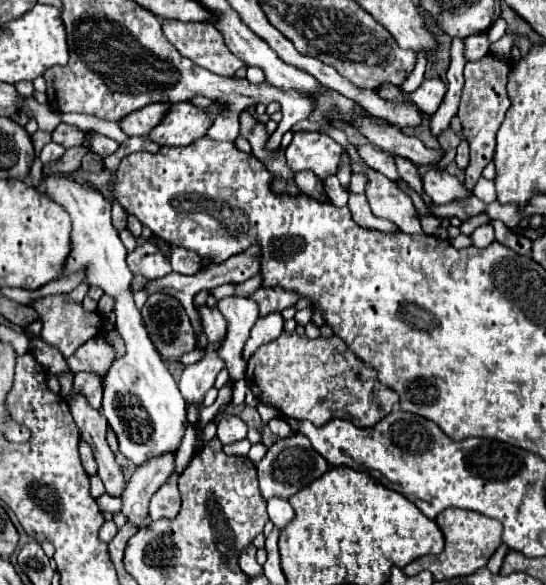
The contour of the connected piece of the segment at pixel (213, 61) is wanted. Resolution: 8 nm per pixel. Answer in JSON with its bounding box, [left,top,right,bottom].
[162,21,244,75]

